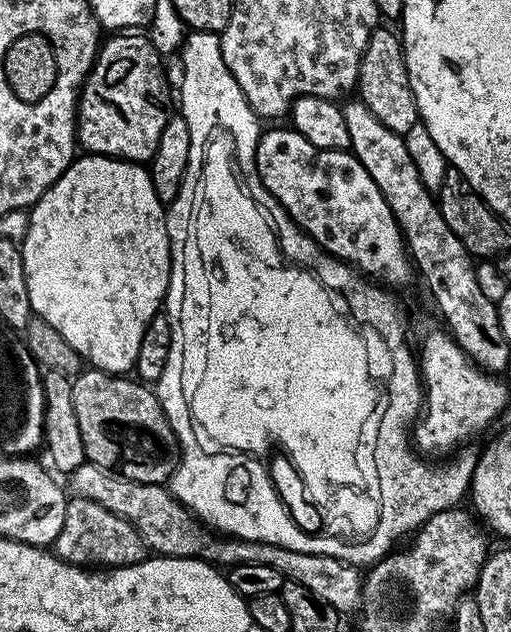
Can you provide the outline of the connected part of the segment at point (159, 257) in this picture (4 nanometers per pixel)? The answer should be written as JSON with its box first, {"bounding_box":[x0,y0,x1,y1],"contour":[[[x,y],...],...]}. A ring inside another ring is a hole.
{"bounding_box":[20,154,171,374],"contour":[[[85,154],[82,157],[82,160],[81,157],[74,159],[68,170],[42,194],[41,199],[33,205],[29,212],[29,229],[20,245],[27,278],[27,294],[31,298],[34,317],[47,322],[47,326],[55,326],[55,330],[59,330],[59,334],[63,334],[65,341],[81,355],[82,361],[86,365],[110,374],[129,374],[137,367],[139,342],[143,342],[143,330],[147,330],[151,318],[162,311],[165,294],[169,291],[171,245],[167,215],[165,216],[167,208],[155,194],[153,179],[140,163],[92,154]]]}

